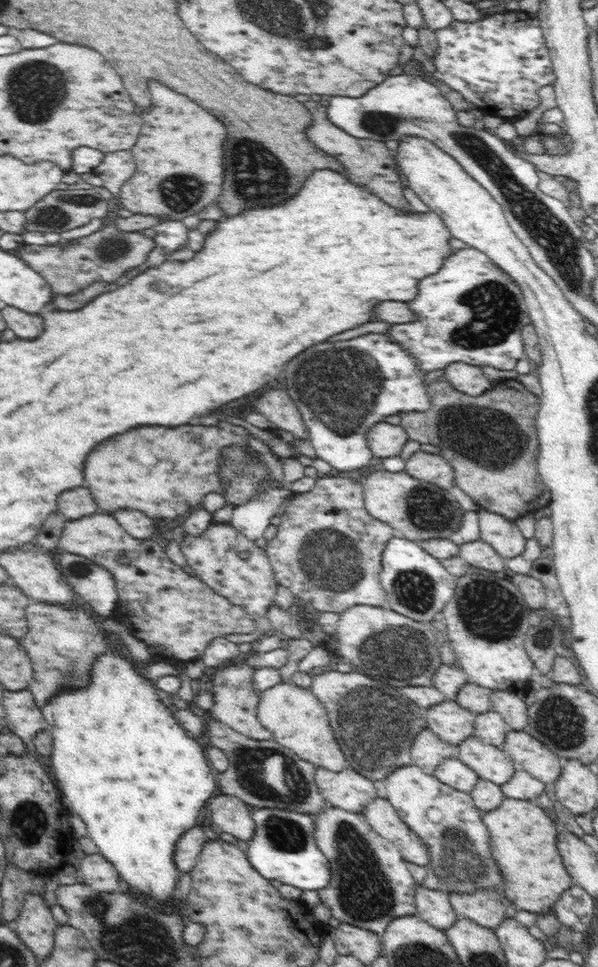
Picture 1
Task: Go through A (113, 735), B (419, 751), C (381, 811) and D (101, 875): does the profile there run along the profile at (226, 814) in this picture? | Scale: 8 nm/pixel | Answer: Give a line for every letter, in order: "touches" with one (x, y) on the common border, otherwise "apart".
A: touches (206, 803)
B: apart
C: apart
D: apart

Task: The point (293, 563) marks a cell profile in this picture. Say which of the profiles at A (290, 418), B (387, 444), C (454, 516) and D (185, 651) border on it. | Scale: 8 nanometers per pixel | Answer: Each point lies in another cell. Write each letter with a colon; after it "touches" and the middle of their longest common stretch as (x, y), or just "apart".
A: apart
B: apart
C: touches (372, 515)
D: apart

